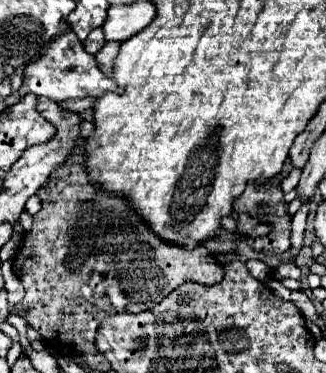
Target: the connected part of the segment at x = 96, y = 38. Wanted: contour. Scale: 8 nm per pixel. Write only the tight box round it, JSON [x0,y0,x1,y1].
[83,27,105,55]

